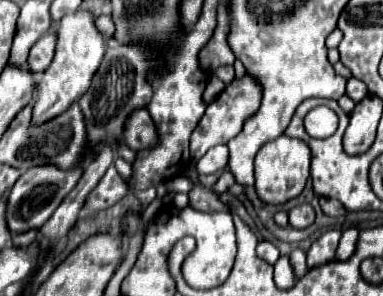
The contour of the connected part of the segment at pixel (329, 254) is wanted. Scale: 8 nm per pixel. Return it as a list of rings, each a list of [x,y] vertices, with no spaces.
[[[340,230],[324,232],[318,240],[314,240],[308,250],[308,268],[316,268],[320,264],[332,262],[334,254],[336,254],[338,240],[340,240]]]

